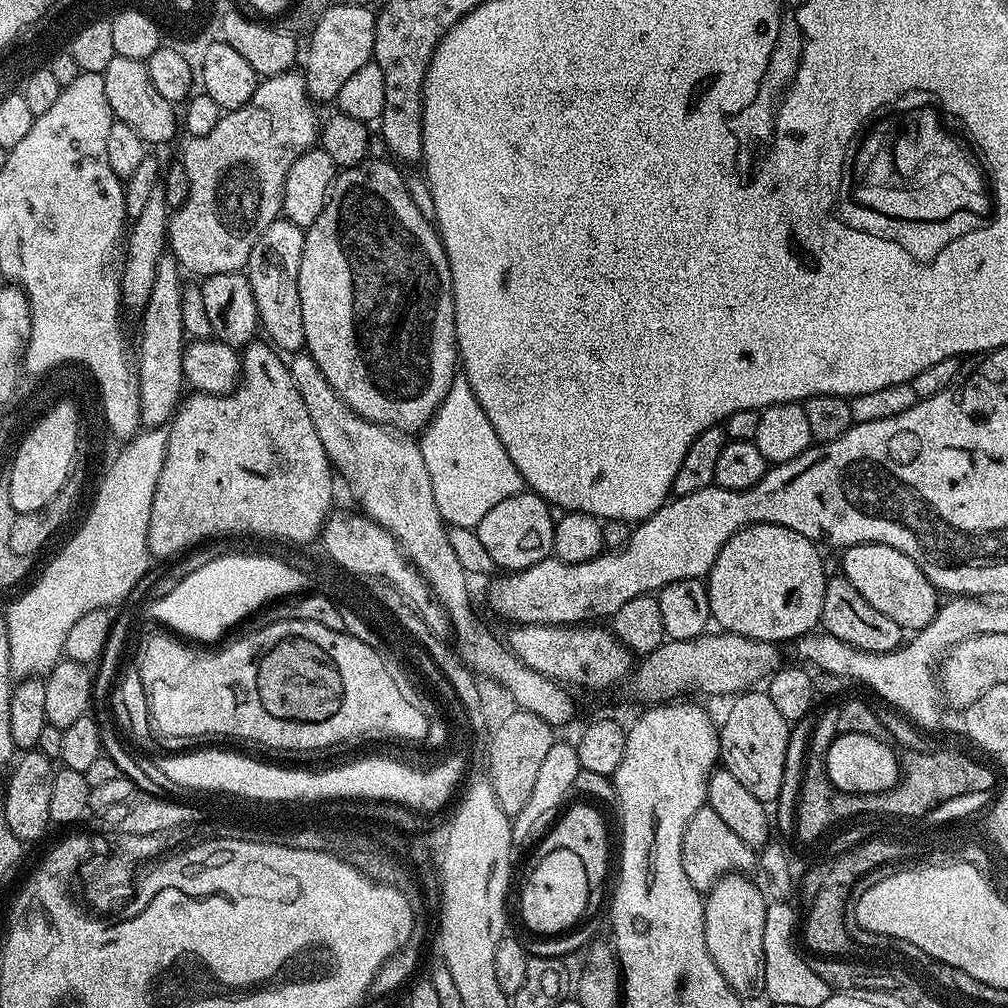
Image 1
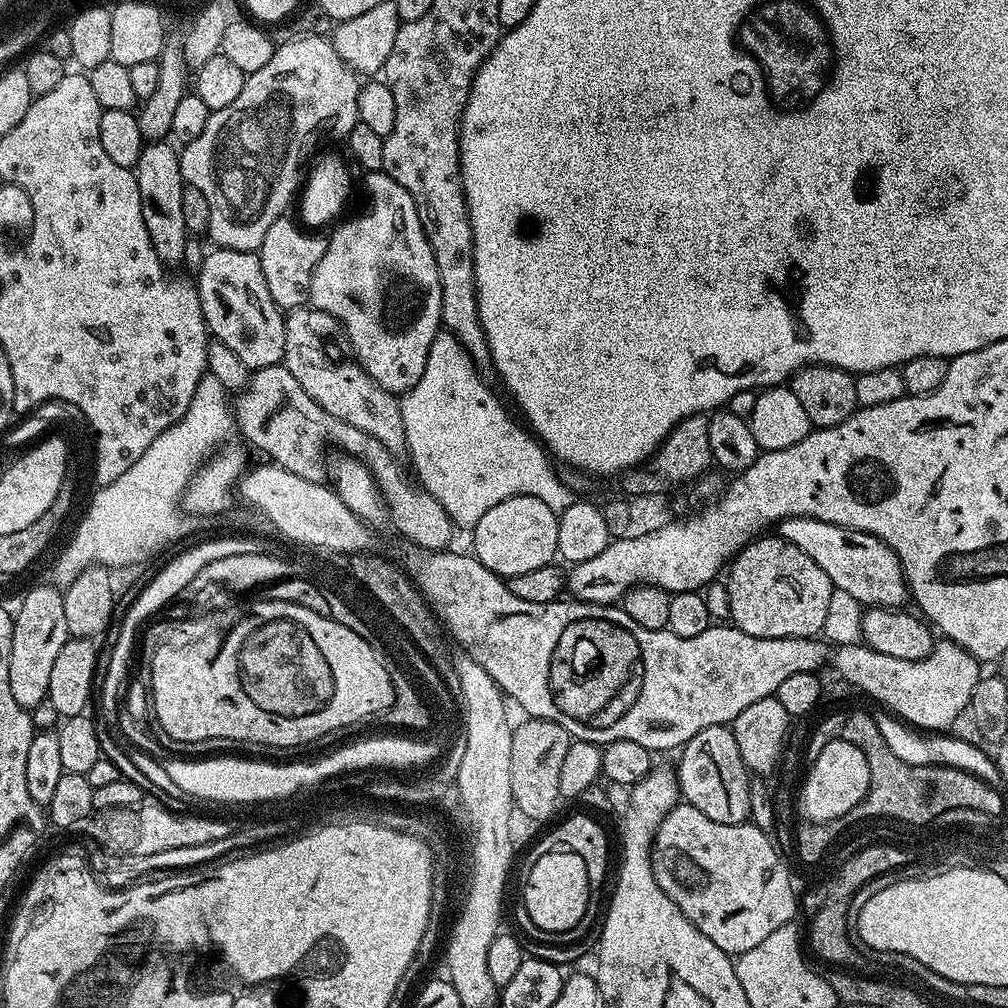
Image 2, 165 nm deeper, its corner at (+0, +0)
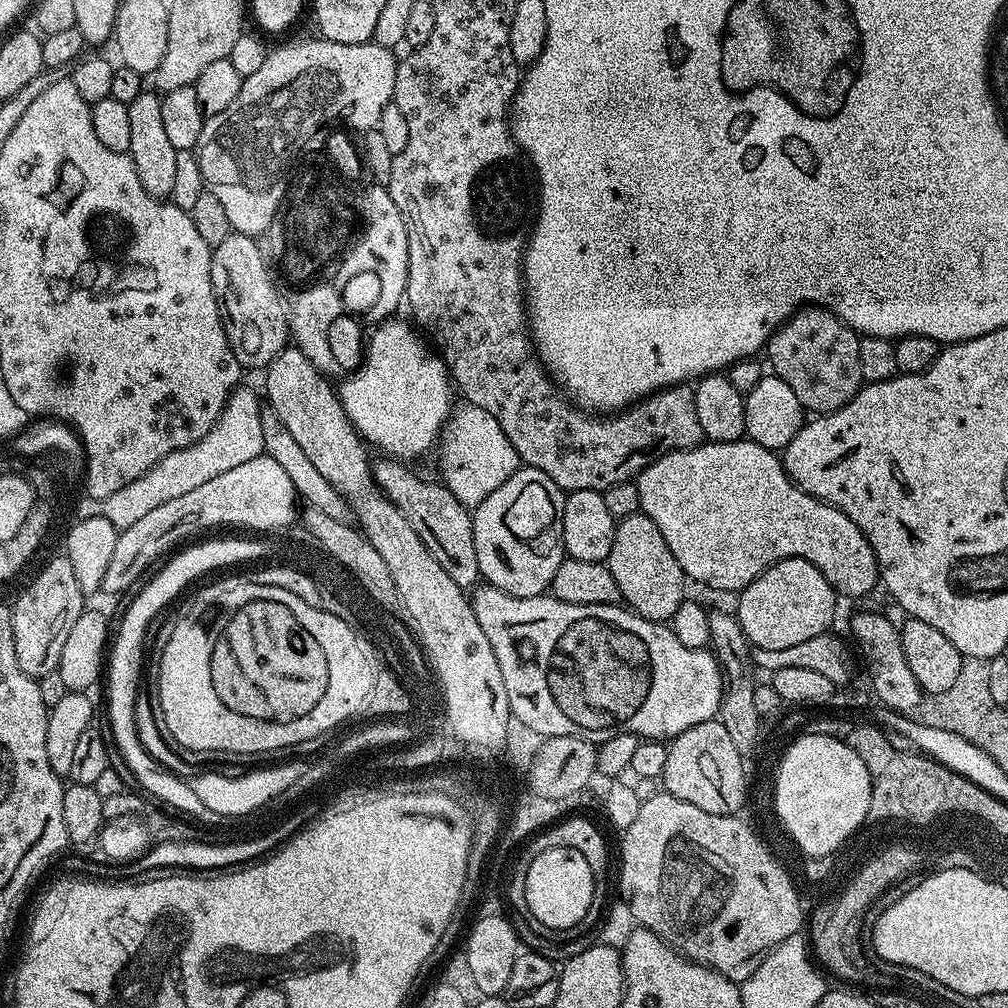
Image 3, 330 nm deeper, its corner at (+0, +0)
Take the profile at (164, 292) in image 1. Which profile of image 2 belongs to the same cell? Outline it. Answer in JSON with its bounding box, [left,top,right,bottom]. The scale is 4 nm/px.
[134,142,190,266]

